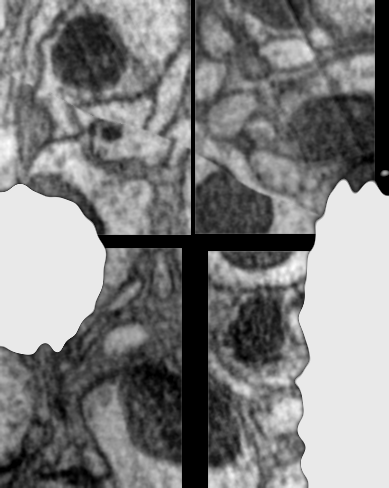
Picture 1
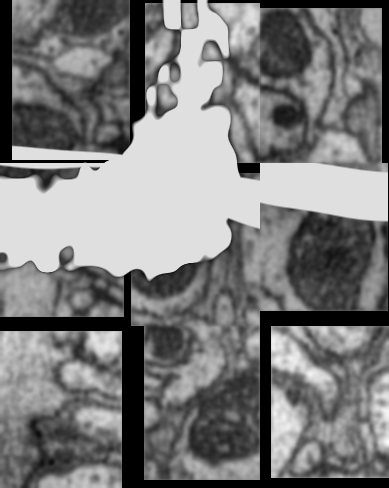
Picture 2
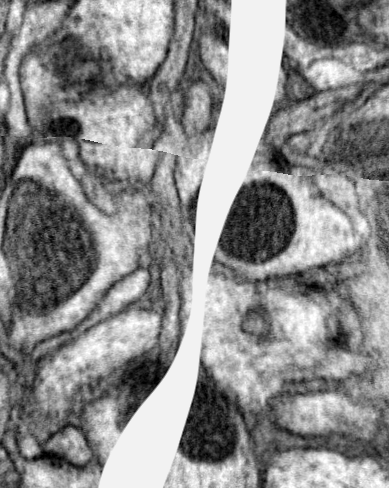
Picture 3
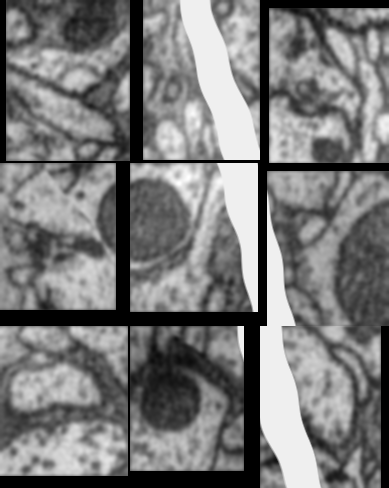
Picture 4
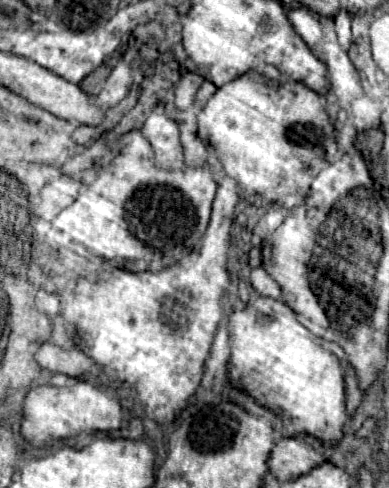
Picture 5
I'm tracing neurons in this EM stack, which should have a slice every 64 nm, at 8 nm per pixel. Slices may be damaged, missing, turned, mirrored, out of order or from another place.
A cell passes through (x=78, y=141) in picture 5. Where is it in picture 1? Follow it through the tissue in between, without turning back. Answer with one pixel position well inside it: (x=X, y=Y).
(x=262, y=134)

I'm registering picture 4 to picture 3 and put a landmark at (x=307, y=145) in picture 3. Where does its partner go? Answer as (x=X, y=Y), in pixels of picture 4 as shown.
(x=82, y=156)

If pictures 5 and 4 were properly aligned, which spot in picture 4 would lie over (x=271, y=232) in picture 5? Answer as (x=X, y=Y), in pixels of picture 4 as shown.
(x=303, y=250)

